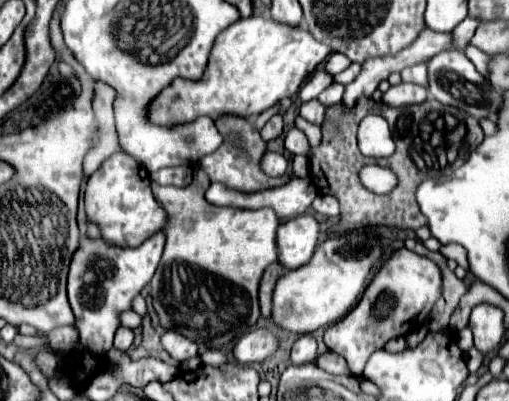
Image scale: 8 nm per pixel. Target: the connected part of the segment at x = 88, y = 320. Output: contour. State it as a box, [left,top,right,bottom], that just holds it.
[69,230,165,356]

